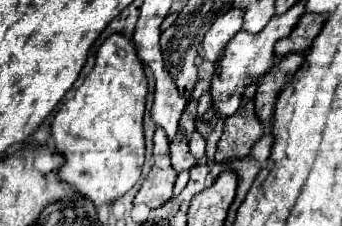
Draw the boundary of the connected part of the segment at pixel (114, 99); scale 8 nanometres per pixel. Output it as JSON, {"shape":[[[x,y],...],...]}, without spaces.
{"shape":[[[124,35],[108,37],[96,53],[96,65],[90,75],[82,81],[82,85],[74,91],[72,99],[66,99],[58,109],[52,121],[52,139],[58,153],[64,157],[64,163],[58,169],[58,179],[72,187],[78,195],[90,199],[96,209],[106,203],[120,199],[126,191],[134,187],[140,179],[140,171],[144,165],[144,109],[146,109],[146,75],[142,63],[136,59],[134,43]]]}

